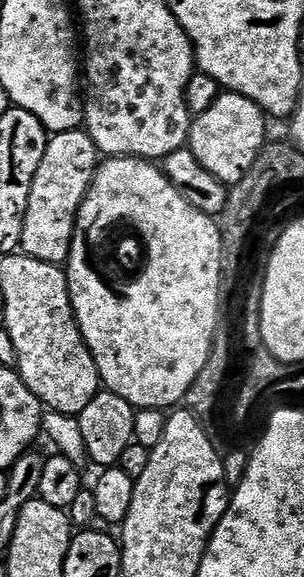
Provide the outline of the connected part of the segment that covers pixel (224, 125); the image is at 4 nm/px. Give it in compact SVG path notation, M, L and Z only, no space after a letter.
M223 91L207 111L192 120L189 147L209 175L230 187L245 179L264 145L268 144L267 124L268 118L257 103L240 93Z

